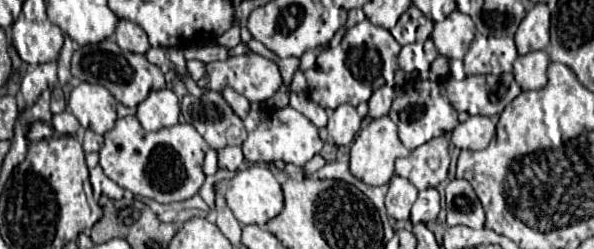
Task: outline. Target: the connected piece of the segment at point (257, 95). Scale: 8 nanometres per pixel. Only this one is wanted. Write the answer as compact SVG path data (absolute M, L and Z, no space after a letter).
M244 54L232 56L224 62L210 62L206 64L206 74L210 78L210 90L220 92L224 86L232 86L250 102L264 102L282 86L278 64L260 54Z

